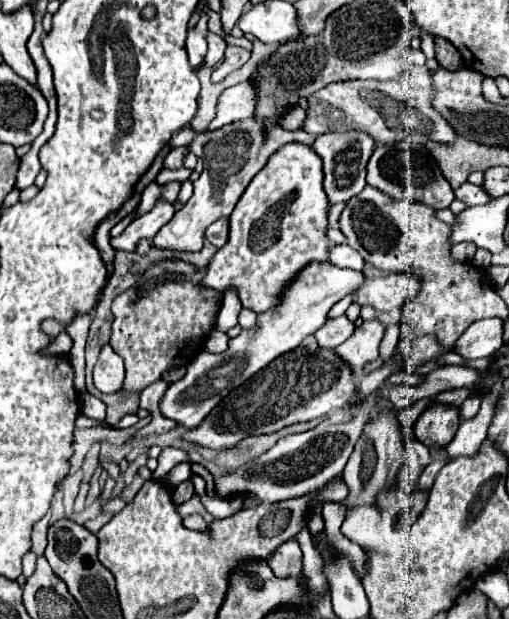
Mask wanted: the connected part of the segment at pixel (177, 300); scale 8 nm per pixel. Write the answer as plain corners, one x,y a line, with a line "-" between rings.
171,260
159,266
151,266
147,274
143,274
143,280
135,284
135,288
129,288
119,298
115,298
113,304
113,334
111,334
111,346
113,350
125,360
125,390
137,390
141,392
149,384
161,378
165,370
187,366
189,360
197,356
197,352
203,346
203,336
207,336
213,330
215,316
221,308
221,296
215,290
205,290
199,286
197,270
191,264

